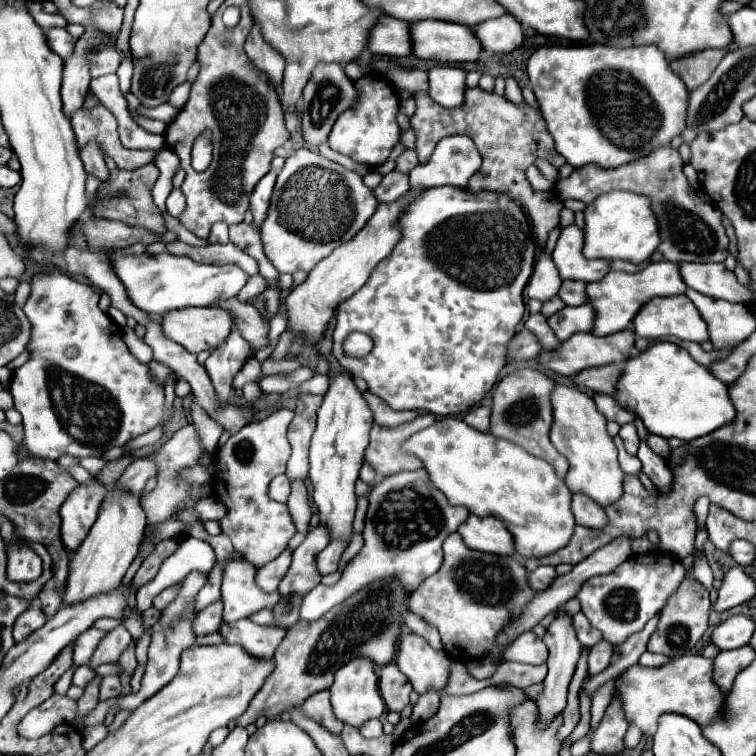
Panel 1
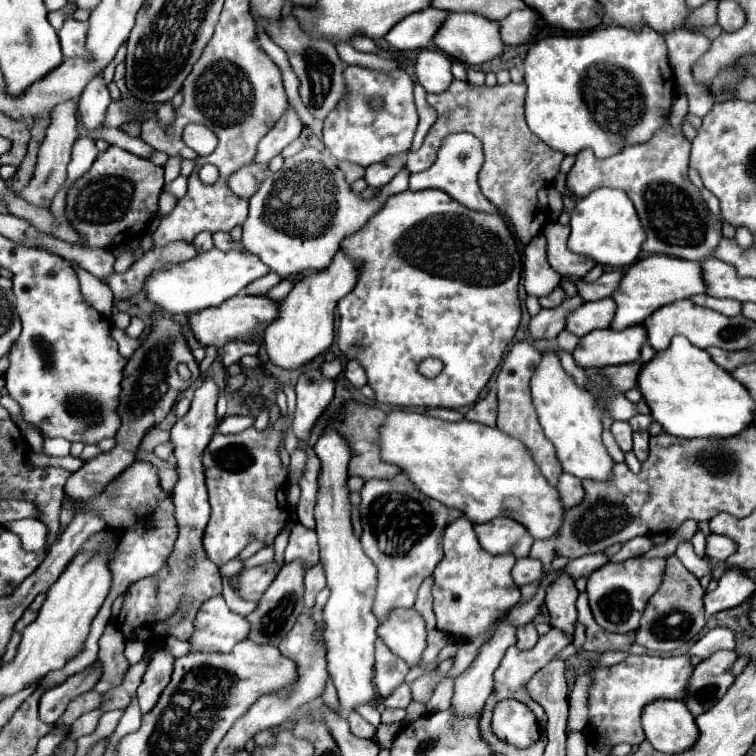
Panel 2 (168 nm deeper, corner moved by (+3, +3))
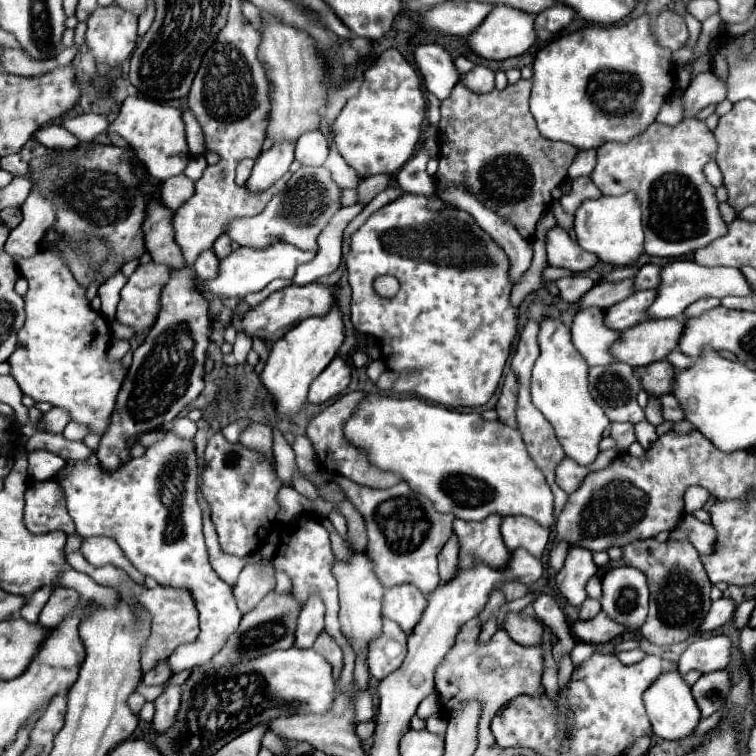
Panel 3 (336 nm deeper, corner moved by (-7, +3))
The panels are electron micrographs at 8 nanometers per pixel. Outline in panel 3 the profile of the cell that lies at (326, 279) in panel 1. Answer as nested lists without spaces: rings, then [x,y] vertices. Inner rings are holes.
[[[338,285],[334,287],[334,305],[326,315],[304,319],[294,329],[290,329],[282,339],[278,339],[270,349],[270,357],[260,375],[260,381],[274,395],[278,411],[282,415],[294,415],[302,409],[302,405],[306,403],[306,395],[312,379],[318,377],[320,371],[336,357],[340,345],[346,339],[336,291],[338,291]]]

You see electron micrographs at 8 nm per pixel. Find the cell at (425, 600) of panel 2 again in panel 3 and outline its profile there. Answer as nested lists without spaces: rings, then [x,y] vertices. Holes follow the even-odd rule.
[[[454,535],[440,551],[438,565],[440,565],[440,585],[450,583],[458,573],[458,541],[454,539]]]

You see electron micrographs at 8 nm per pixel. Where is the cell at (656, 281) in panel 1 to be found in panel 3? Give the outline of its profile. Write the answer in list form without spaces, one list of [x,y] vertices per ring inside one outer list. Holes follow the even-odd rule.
[[[676,259],[668,261],[660,269],[660,285],[656,287],[656,299],[654,303],[646,309],[648,317],[652,319],[662,319],[662,317],[682,317],[684,309],[702,299],[702,297],[726,297],[726,295],[752,295],[744,275],[734,269],[734,267],[702,267],[690,259]]]

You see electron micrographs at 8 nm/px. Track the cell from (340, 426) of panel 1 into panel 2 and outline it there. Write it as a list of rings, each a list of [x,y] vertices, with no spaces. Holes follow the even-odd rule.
[[[328,429],[320,435],[314,445],[316,455],[320,457],[322,471],[318,477],[318,503],[316,503],[316,533],[320,543],[320,561],[328,579],[330,599],[324,607],[324,639],[328,649],[328,671],[334,679],[340,707],[352,711],[356,705],[370,703],[374,699],[374,641],[378,619],[372,611],[374,593],[376,593],[376,567],[362,551],[360,539],[352,531],[350,521],[350,501],[348,501],[348,443],[336,431]]]

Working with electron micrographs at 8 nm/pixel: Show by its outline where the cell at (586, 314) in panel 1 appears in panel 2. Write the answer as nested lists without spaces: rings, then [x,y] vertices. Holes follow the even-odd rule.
[[[612,297],[584,303],[580,309],[576,309],[566,323],[566,329],[574,335],[588,335],[594,329],[608,329],[612,323],[612,315],[616,313],[616,303]]]

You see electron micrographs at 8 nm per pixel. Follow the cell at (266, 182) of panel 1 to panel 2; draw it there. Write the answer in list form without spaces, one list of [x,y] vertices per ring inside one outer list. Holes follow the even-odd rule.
[[[256,163],[242,167],[240,171],[234,171],[228,177],[228,187],[244,199],[250,199],[250,195],[256,193],[256,189],[260,187],[260,183],[266,179],[266,171],[268,167],[260,167]]]

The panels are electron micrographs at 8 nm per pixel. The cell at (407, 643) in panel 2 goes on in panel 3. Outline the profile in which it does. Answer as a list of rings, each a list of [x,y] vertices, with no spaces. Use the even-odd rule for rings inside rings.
[[[410,585],[392,587],[386,591],[386,601],[382,607],[382,615],[386,619],[396,621],[406,635],[410,635],[416,627],[416,623],[422,619],[422,613],[426,609],[426,597]]]

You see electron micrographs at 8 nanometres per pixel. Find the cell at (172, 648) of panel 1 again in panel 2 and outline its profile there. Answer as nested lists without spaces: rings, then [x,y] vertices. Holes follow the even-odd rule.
[[[158,649],[154,653],[154,657],[142,677],[142,683],[138,687],[138,705],[140,705],[142,715],[152,711],[152,707],[158,703],[160,693],[170,683],[172,665],[174,665],[174,657],[168,651]]]

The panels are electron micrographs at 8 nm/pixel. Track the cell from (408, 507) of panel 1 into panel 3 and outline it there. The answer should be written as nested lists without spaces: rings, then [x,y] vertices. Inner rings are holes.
[[[336,475],[334,481],[346,491],[348,499],[356,505],[356,509],[362,513],[366,521],[366,527],[368,527],[366,553],[370,555],[370,559],[374,559],[382,585],[396,587],[396,585],[408,583],[408,585],[416,585],[424,595],[430,595],[438,585],[438,559],[436,557],[440,549],[444,547],[444,543],[452,537],[452,521],[456,519],[456,515],[436,511],[434,503],[430,503],[430,499],[426,499],[424,495],[414,493],[406,481],[400,481],[398,485],[388,487],[388,489],[374,489],[374,487],[358,485],[342,475]]]

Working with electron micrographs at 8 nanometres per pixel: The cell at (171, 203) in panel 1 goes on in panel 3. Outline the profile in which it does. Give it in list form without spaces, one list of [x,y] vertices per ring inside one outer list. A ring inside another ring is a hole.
[[[176,175],[170,177],[168,181],[164,181],[162,185],[162,199],[164,199],[164,207],[170,209],[172,213],[176,213],[186,199],[190,199],[194,195],[194,181],[188,179],[186,175]]]

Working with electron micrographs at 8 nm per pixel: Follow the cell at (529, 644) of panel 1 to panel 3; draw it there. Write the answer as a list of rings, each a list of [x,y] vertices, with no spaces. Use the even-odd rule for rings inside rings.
[[[526,613],[508,615],[506,619],[506,633],[524,647],[536,647],[542,643],[544,637],[544,625]]]

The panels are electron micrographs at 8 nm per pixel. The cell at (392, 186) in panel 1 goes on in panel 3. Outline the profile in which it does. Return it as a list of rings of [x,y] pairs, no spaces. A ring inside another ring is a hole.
[[[356,203],[356,205],[350,205],[350,207],[342,207],[334,215],[332,223],[328,223],[328,227],[318,237],[320,251],[316,253],[316,257],[310,263],[304,263],[304,265],[298,267],[298,271],[294,275],[296,285],[308,285],[308,283],[316,281],[318,277],[324,277],[324,275],[330,275],[330,273],[336,271],[336,267],[340,265],[342,231],[362,209],[364,209],[364,205]]]

